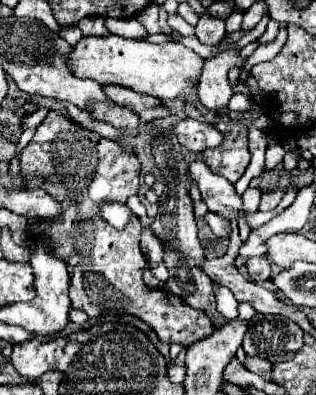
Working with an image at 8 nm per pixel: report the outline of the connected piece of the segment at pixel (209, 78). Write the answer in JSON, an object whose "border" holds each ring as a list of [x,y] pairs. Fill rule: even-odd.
{"border":[[[240,31],[226,35],[226,39],[222,41],[222,51],[216,57],[206,59],[206,69],[202,69],[202,81],[198,83],[198,99],[208,111],[216,115],[228,113],[228,99],[232,95],[226,77],[228,69],[244,65],[240,53],[226,47],[228,41],[238,41],[240,37],[242,37]]]}

